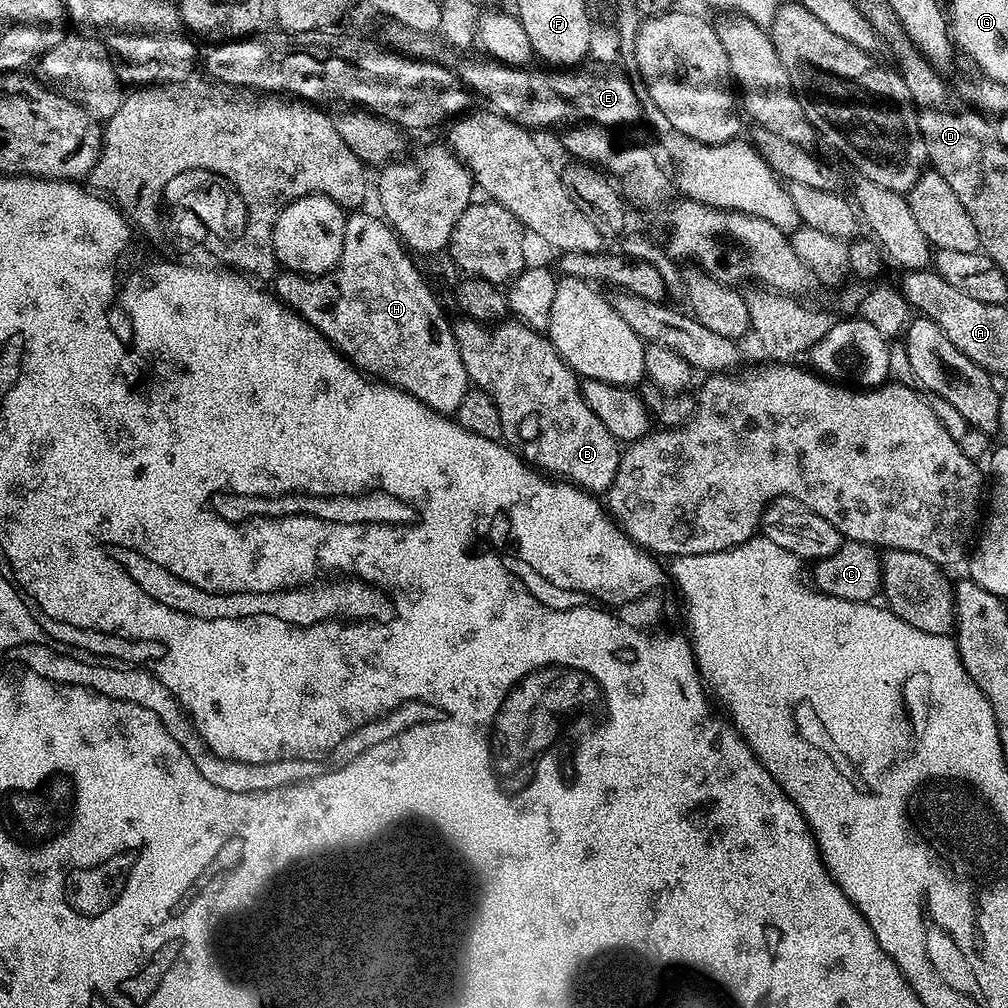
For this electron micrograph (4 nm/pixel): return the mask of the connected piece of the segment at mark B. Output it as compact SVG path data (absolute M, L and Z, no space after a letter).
M467 318L451 321L452 333L466 366L469 381L479 391L485 392L498 406L498 418L502 418L502 440L526 464L556 478L563 478L593 494L607 493L614 482L618 470L621 441L615 440L594 415L594 410L586 406L580 393L580 380L568 363L560 357L558 350L543 331L520 323L515 318L505 319L495 326L479 324Z

